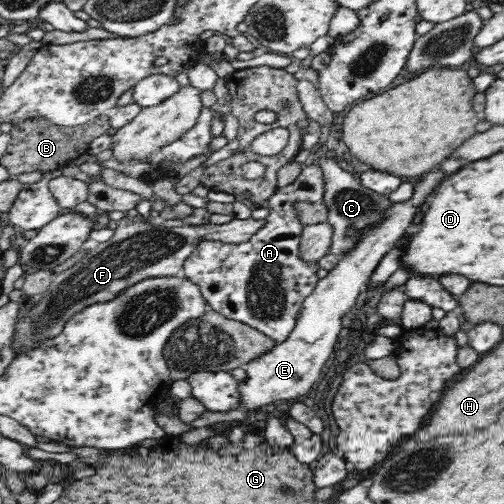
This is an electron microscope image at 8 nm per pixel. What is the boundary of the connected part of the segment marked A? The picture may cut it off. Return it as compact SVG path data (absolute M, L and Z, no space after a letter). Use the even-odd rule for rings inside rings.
M315 162L313 165L303 166L302 173L292 184L277 188L268 198L271 213L266 218L266 226L254 234L248 242L244 244L230 244L217 240L202 239L195 246L193 253L185 260L183 268L185 275L190 281L196 283L207 303L213 310L230 320L243 322L252 328L262 331L266 336L280 343L295 327L302 303L310 296L319 281L316 277L317 264L305 265L299 255L299 244L304 226L297 219L292 203L295 200L308 202L320 202L323 191L323 170Z

